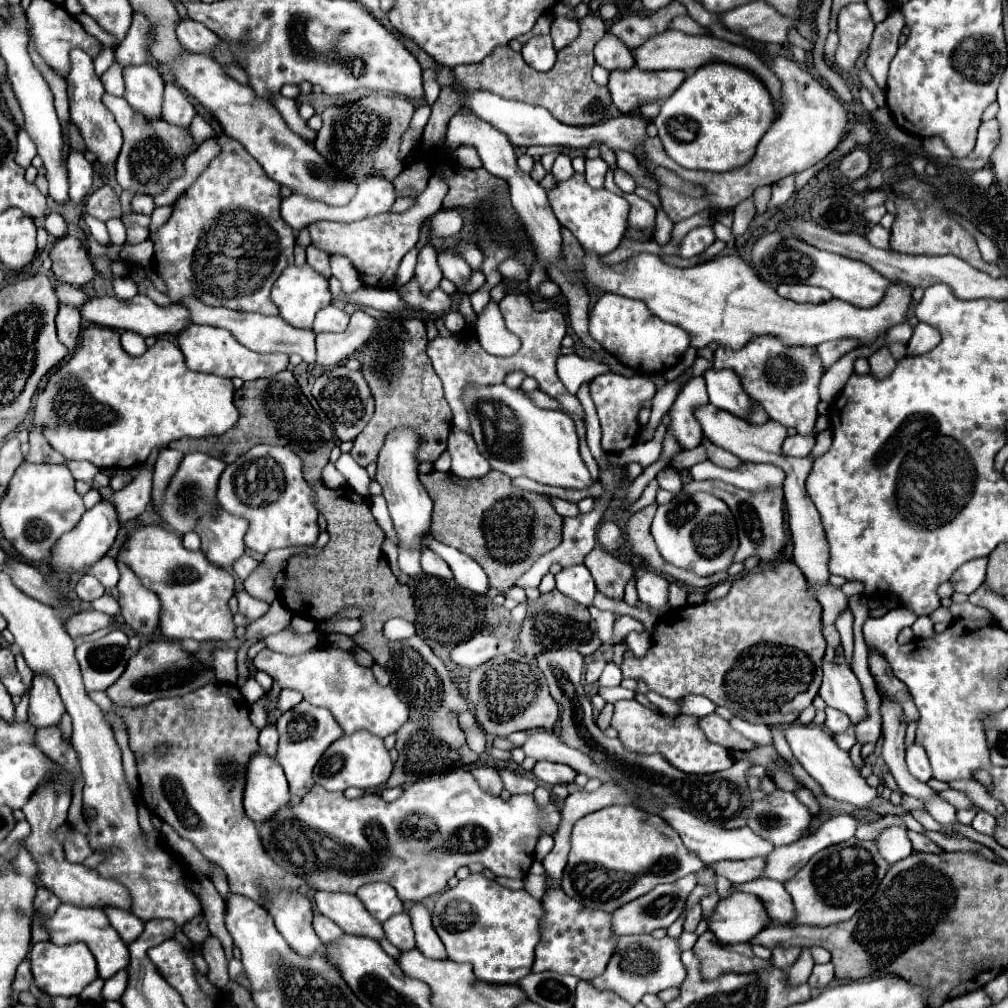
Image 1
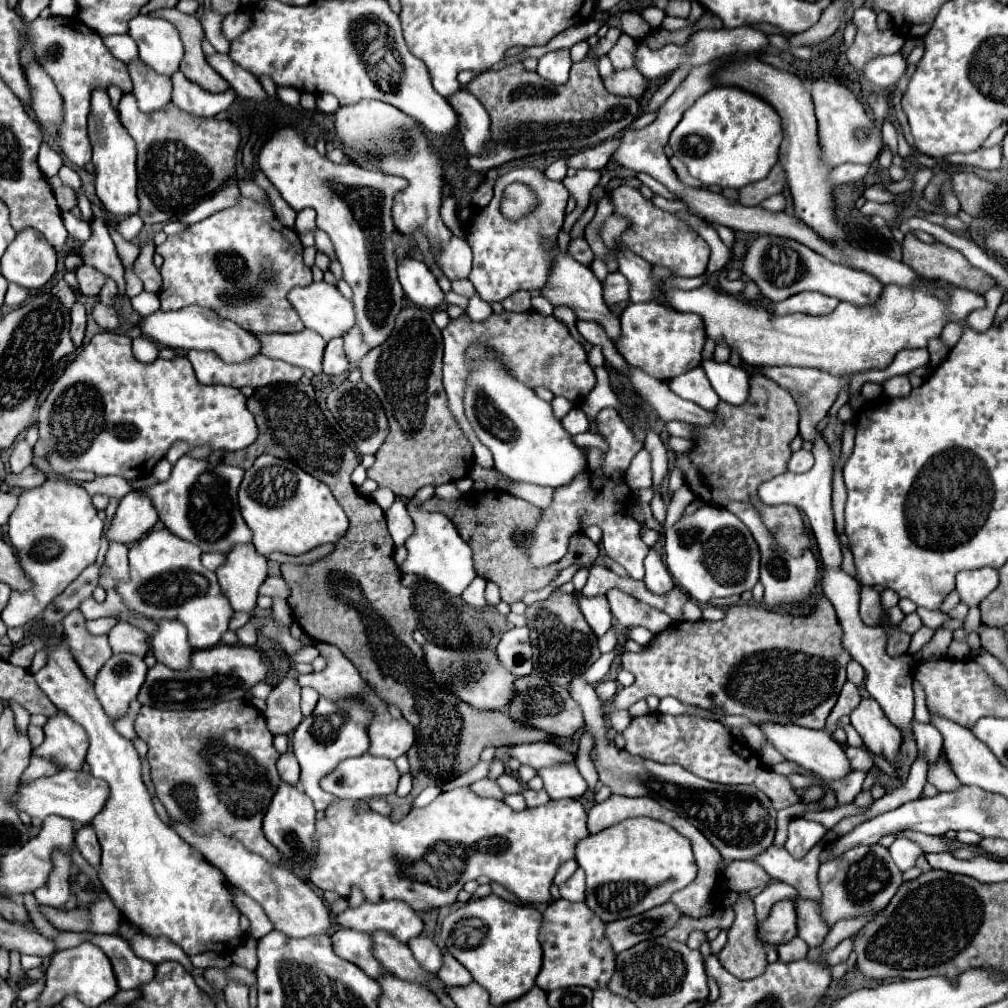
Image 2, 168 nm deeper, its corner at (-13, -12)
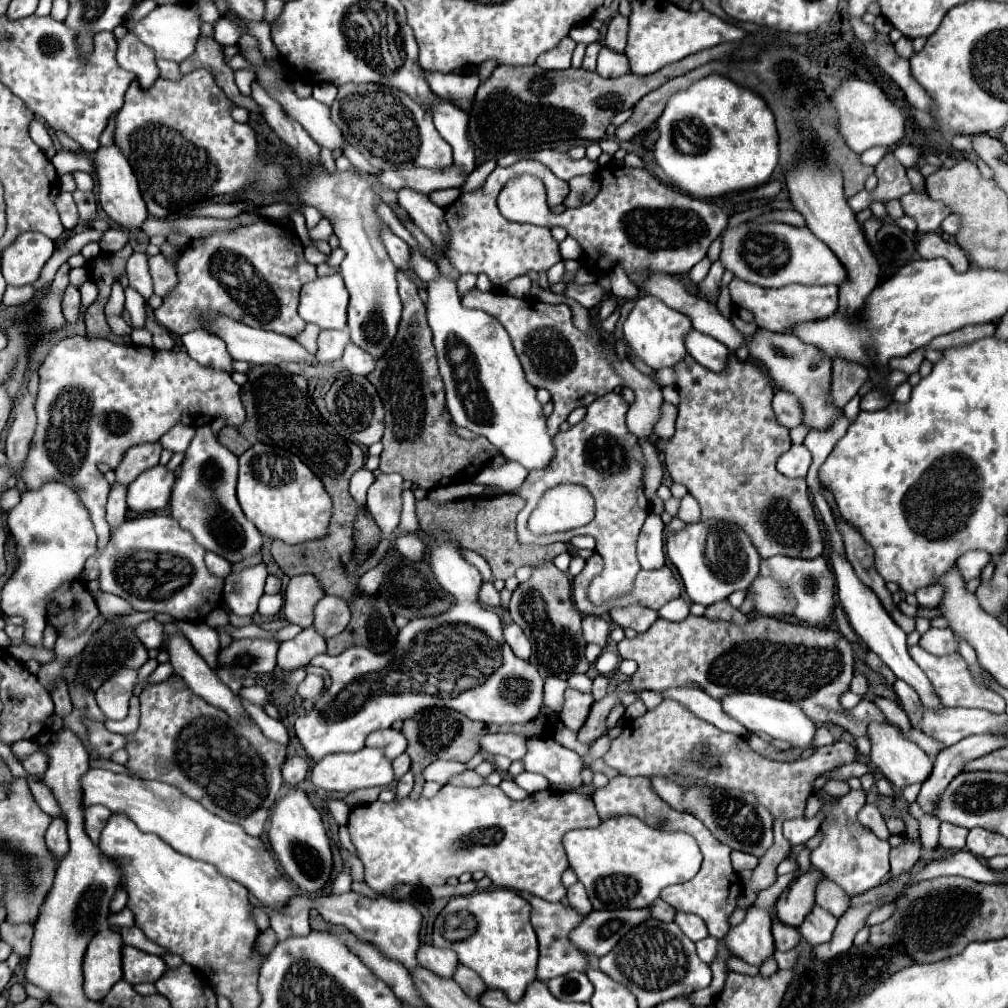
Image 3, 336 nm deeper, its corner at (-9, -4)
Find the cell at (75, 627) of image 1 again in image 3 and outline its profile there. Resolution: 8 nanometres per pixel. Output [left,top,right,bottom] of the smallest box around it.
[135,619,167,649]

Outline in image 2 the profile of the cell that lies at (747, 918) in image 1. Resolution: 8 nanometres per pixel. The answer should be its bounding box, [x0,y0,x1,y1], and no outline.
[757,901,797,945]

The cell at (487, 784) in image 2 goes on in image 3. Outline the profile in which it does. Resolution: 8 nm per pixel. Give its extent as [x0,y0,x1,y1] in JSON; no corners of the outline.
[447,771,485,787]

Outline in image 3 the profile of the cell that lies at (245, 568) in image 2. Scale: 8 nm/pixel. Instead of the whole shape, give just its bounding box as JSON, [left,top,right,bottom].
[223,563,267,617]

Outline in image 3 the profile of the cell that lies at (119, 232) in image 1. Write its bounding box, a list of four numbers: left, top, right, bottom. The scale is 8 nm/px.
[127,261,151,295]

